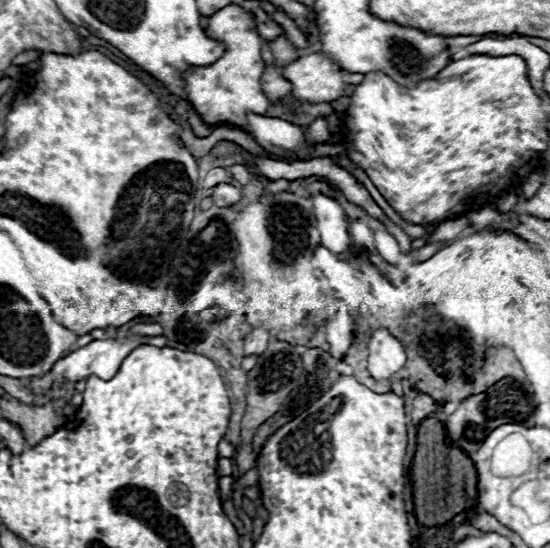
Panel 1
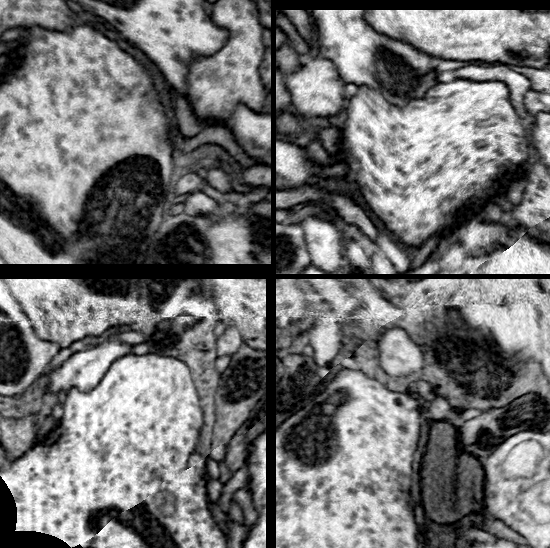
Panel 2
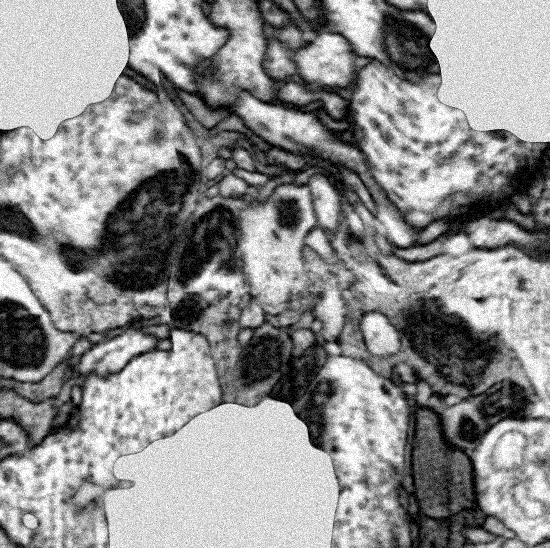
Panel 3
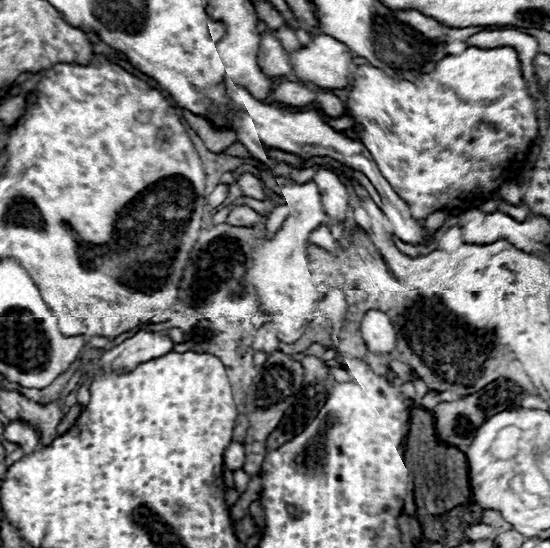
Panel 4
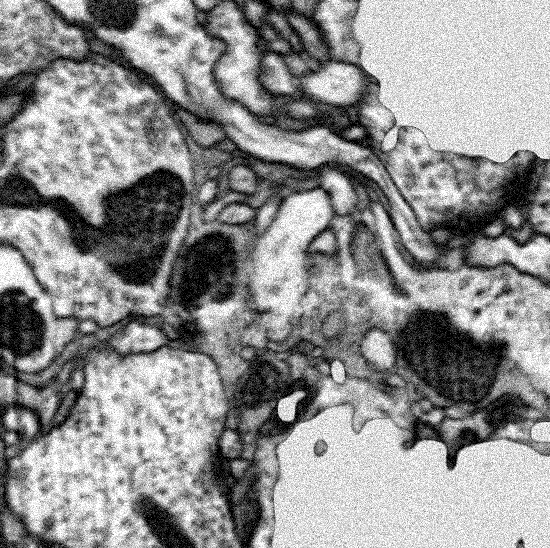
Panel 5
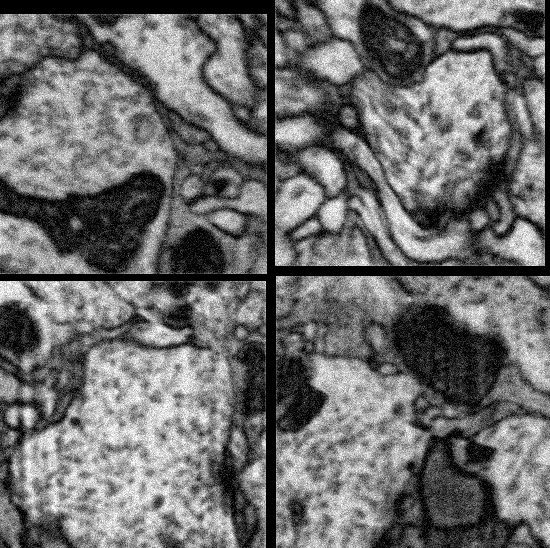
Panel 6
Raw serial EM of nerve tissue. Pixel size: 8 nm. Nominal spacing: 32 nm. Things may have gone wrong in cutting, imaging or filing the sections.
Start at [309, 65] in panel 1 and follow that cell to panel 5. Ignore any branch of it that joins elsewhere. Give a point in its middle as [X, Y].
[338, 84]

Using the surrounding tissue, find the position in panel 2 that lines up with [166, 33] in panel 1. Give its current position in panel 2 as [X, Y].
[166, 17]

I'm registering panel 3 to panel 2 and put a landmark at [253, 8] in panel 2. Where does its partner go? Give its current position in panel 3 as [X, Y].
[253, 6]

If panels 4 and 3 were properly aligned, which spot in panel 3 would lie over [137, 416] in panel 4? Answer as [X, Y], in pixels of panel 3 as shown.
[126, 416]

